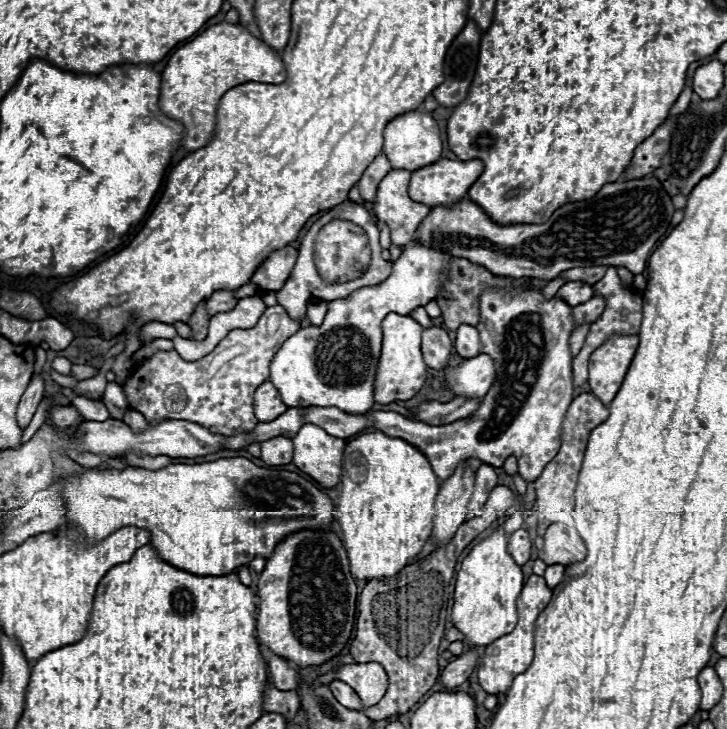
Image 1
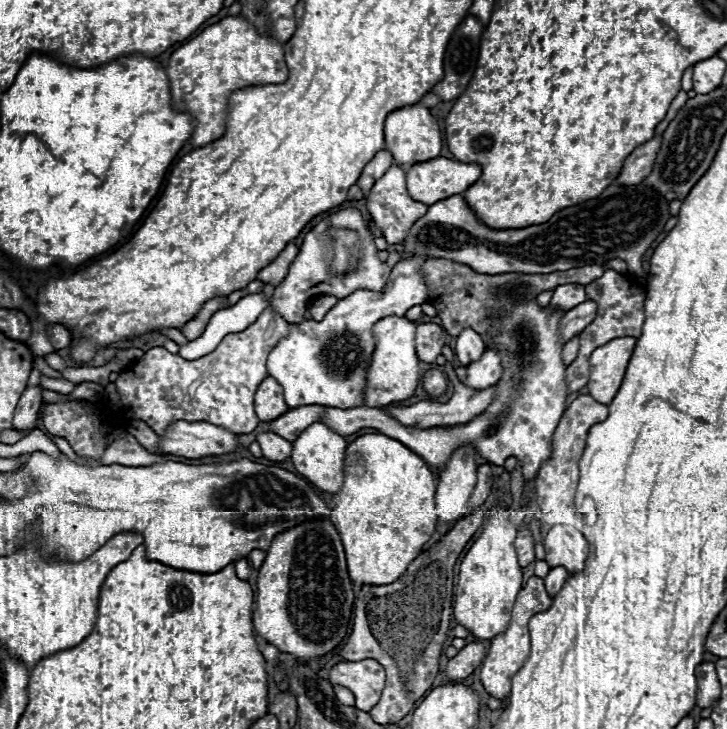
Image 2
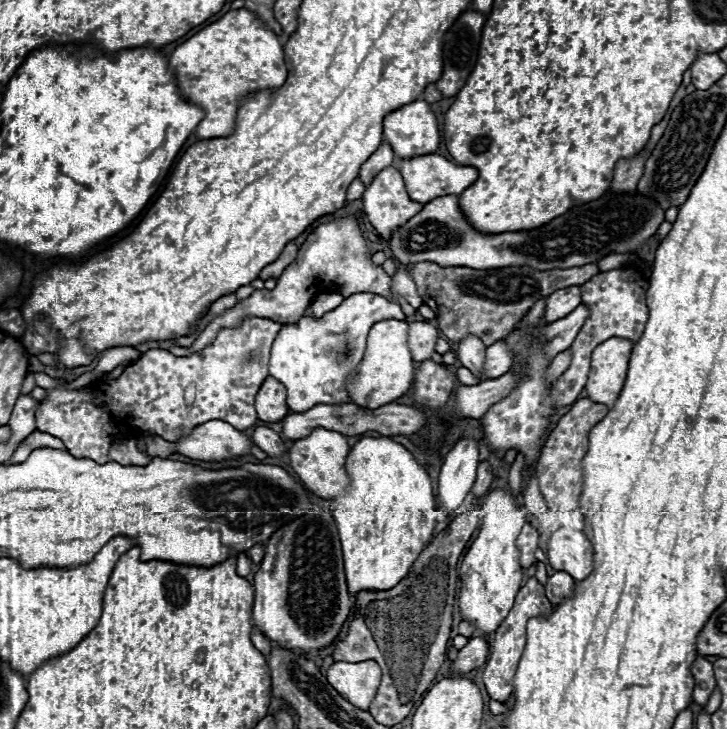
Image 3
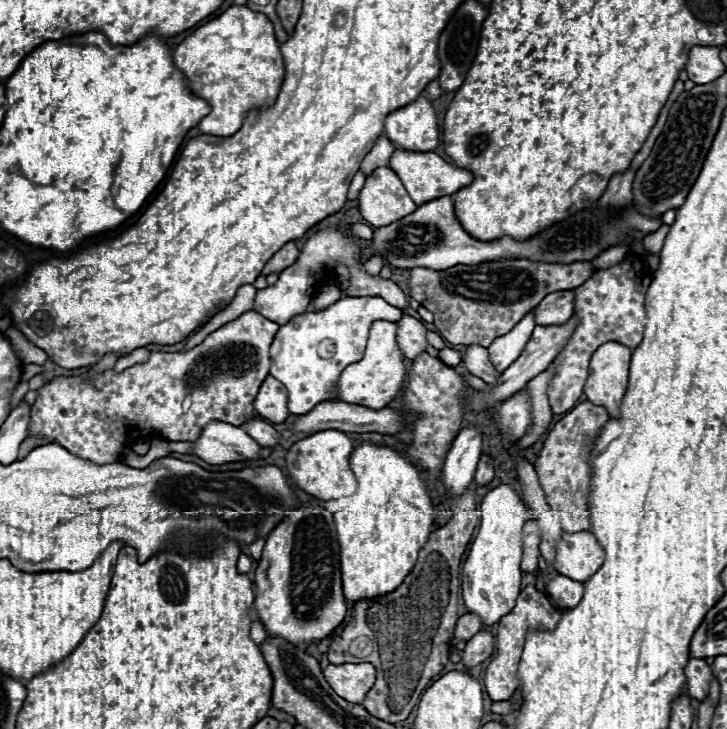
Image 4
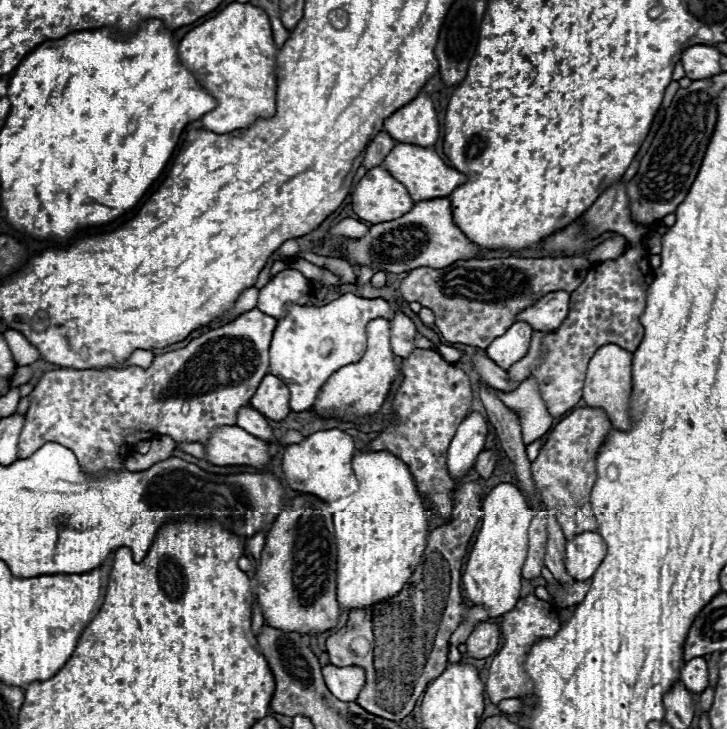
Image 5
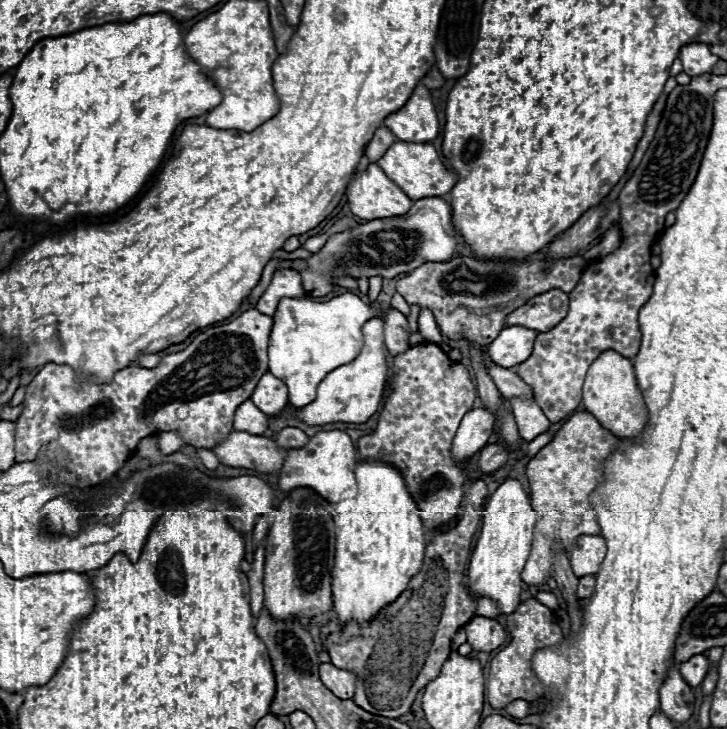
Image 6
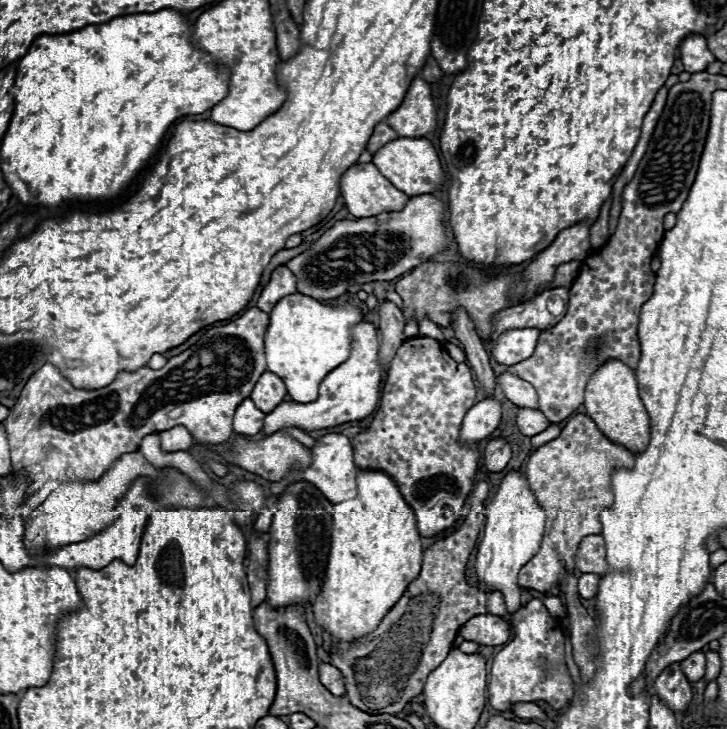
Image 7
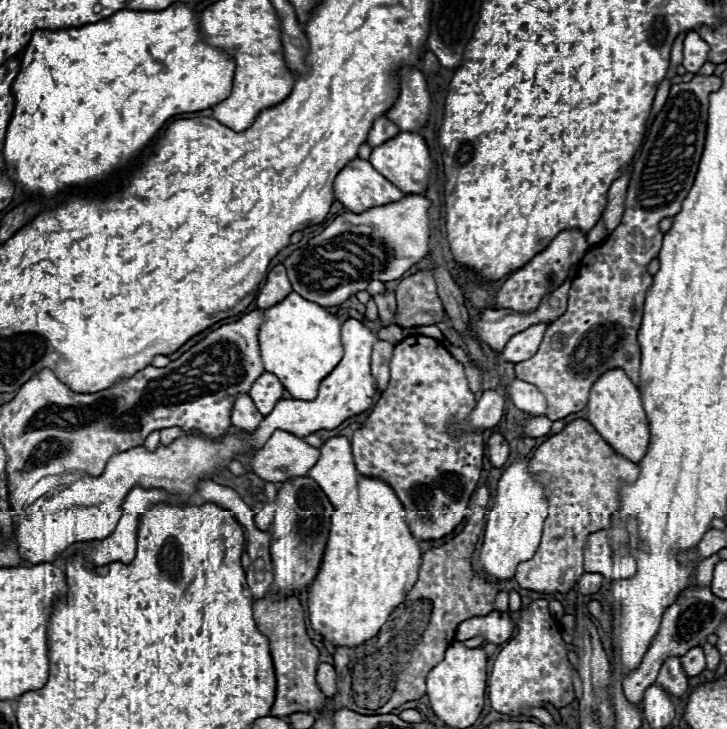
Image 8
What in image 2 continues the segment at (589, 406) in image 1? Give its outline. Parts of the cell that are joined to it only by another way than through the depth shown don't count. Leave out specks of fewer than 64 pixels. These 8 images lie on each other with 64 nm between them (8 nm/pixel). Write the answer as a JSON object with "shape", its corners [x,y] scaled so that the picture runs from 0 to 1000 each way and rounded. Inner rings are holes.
{"shape":[[[795,543],[784,560],[776,565],[776,571],[770,573],[770,582],[759,598],[759,626],[746,634],[740,653],[737,653],[737,678],[740,678],[740,689],[743,689],[743,711],[741,715],[733,717],[733,722],[718,724],[710,735],[710,757],[713,757],[713,768],[715,776],[726,776],[729,771],[735,771],[735,737],[747,741],[754,728],[766,719],[787,719],[798,730],[803,722],[803,708],[795,702],[792,697],[792,669],[795,669],[795,631],[806,615],[806,598],[814,582],[828,579],[836,571],[836,557],[820,551],[814,543]]]}

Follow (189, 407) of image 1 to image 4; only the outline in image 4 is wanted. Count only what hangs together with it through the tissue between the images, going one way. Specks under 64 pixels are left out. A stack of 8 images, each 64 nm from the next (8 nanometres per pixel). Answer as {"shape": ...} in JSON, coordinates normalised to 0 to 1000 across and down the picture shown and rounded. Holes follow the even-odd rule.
{"shape":[[[344,425],[330,436],[289,455],[272,475],[256,483],[209,483],[201,499],[179,502],[168,510],[113,510],[107,516],[74,516],[58,532],[52,532],[50,551],[41,560],[39,601],[77,604],[91,612],[107,628],[121,628],[143,639],[143,634],[162,634],[165,617],[184,606],[190,598],[223,598],[228,604],[270,604],[270,595],[281,590],[286,579],[319,579],[336,582],[349,568],[349,543],[371,508],[371,472],[382,453],[382,444]]]}

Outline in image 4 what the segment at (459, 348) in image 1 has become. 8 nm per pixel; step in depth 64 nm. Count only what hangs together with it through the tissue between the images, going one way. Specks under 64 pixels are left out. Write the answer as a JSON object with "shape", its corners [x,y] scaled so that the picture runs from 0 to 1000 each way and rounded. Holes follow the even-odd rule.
{"shape":[[[657,472],[644,475],[644,483],[638,488],[638,499],[646,508],[646,513],[663,519],[669,527],[682,527],[688,513],[691,513],[671,494],[671,480],[666,475],[657,475]]]}

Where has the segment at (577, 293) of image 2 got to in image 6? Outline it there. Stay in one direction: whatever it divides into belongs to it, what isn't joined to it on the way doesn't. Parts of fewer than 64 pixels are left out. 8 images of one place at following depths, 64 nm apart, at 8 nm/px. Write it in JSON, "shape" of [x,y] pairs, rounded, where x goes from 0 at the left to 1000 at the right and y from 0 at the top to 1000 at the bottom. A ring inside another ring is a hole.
{"shape":[[[757,398],[757,401],[740,403],[737,409],[726,412],[721,420],[715,420],[704,431],[699,431],[696,447],[726,447],[732,453],[748,455],[748,453],[757,453],[759,447],[765,447],[765,442],[770,442],[779,428],[781,428],[781,403],[773,398]],[[759,409],[773,412],[773,422],[765,428],[757,422]]]}

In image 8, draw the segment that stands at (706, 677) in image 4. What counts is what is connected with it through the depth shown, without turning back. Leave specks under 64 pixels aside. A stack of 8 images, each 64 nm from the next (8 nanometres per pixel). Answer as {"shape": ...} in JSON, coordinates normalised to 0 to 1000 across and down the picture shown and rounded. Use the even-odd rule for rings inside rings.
{"shape":[[[955,886],[952,892],[946,892],[935,905],[938,905],[938,914],[941,914],[941,919],[944,919],[946,927],[957,927],[957,925],[963,925],[963,922],[968,919],[968,914],[971,914],[968,894],[966,894],[963,886]]]}

